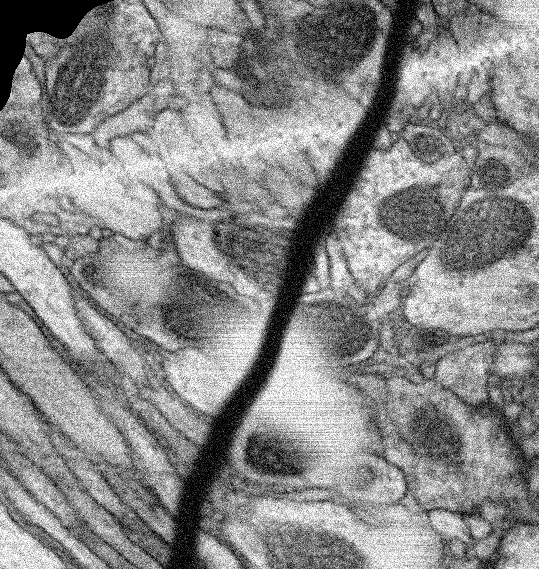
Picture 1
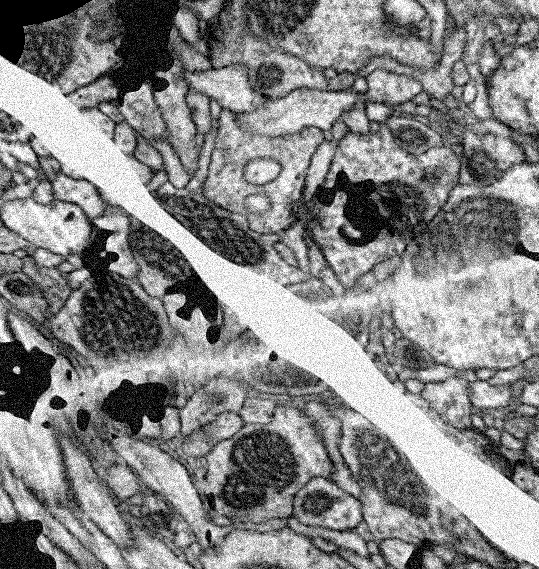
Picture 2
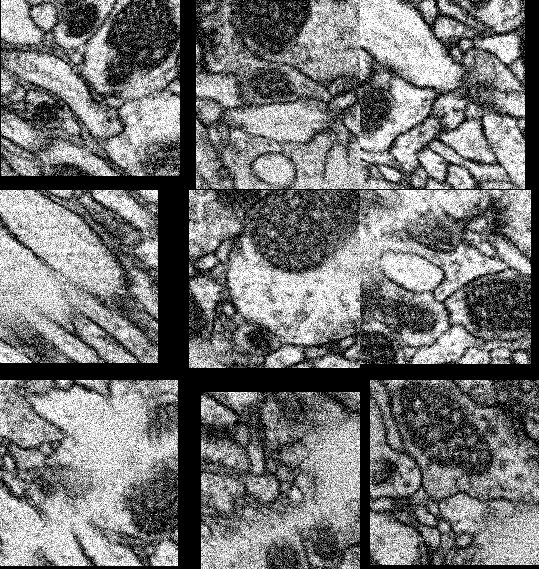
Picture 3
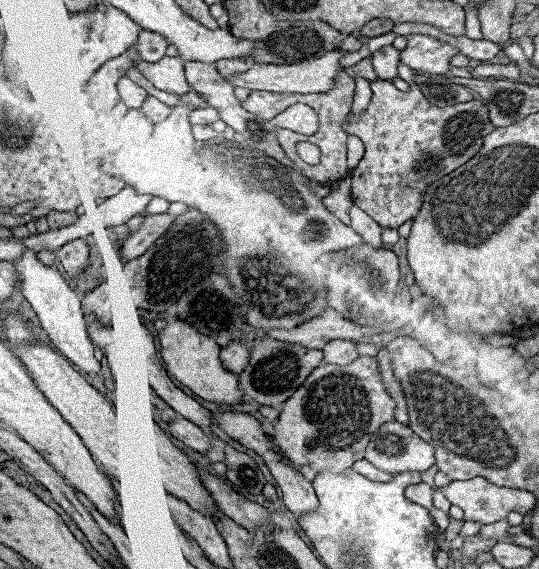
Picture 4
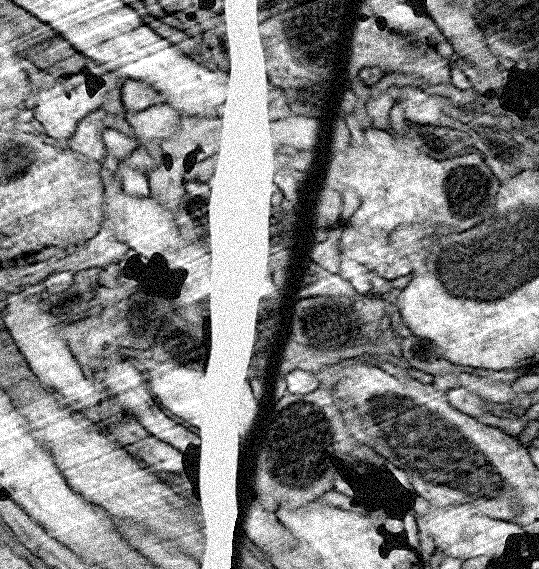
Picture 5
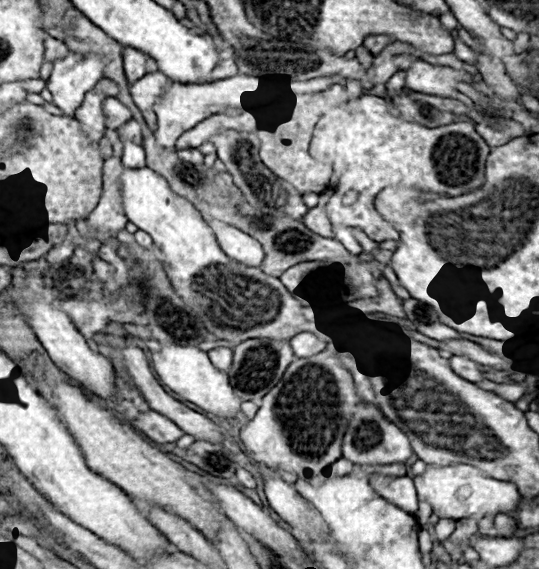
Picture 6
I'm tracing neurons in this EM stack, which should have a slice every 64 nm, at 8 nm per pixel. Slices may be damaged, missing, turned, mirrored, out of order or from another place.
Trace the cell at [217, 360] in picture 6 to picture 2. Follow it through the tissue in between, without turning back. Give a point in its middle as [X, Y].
[170, 423]

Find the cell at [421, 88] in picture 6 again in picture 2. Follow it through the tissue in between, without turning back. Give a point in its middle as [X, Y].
[388, 88]

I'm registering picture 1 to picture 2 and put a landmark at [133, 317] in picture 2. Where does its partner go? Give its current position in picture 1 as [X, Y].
[218, 307]

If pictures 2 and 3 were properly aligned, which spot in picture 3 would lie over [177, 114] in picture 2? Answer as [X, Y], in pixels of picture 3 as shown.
[513, 143]

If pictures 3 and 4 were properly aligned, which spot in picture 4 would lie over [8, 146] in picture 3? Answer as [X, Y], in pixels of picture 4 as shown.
[217, 515]

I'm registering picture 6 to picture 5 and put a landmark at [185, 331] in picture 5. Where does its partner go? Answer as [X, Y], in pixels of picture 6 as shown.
[181, 308]

